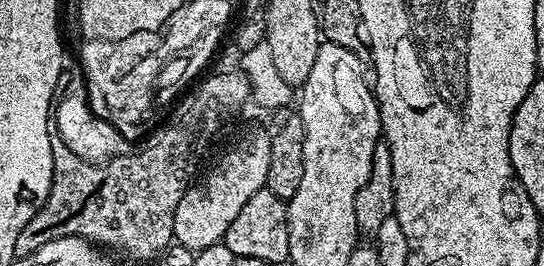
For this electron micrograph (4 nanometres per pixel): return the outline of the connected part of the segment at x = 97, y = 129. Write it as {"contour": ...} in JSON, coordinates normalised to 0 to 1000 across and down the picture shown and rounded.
{"contour":[[[132,218],[116,233],[114,271],[107,286],[101,346],[94,376],[96,414],[88,425],[86,489],[103,474],[103,519],[125,549],[125,579],[147,609],[147,624],[169,624],[169,639],[191,639],[191,624],[206,624],[206,609],[221,609],[221,594],[250,594],[244,579],[246,541],[233,534],[222,492],[186,451],[171,425],[164,391],[162,320],[154,293],[153,252]]]}

